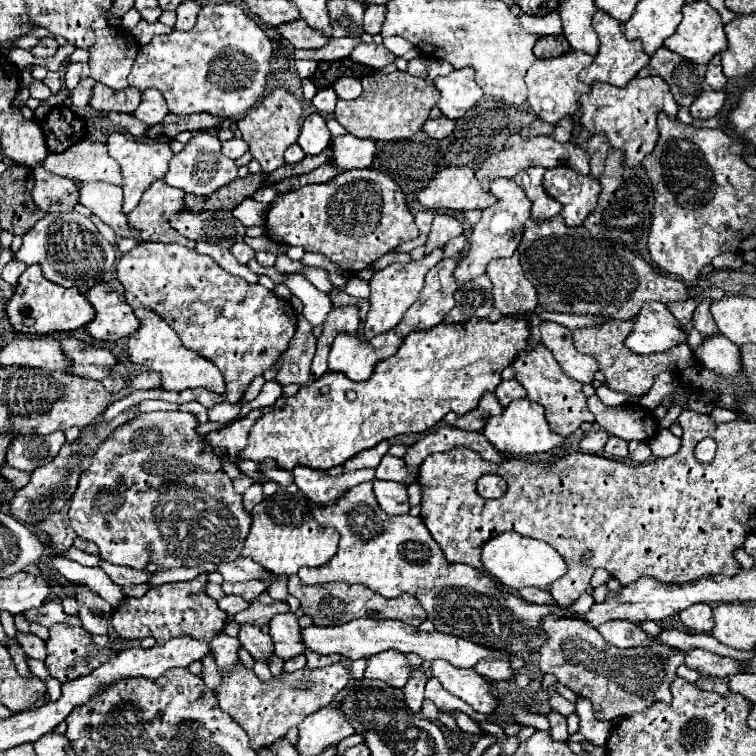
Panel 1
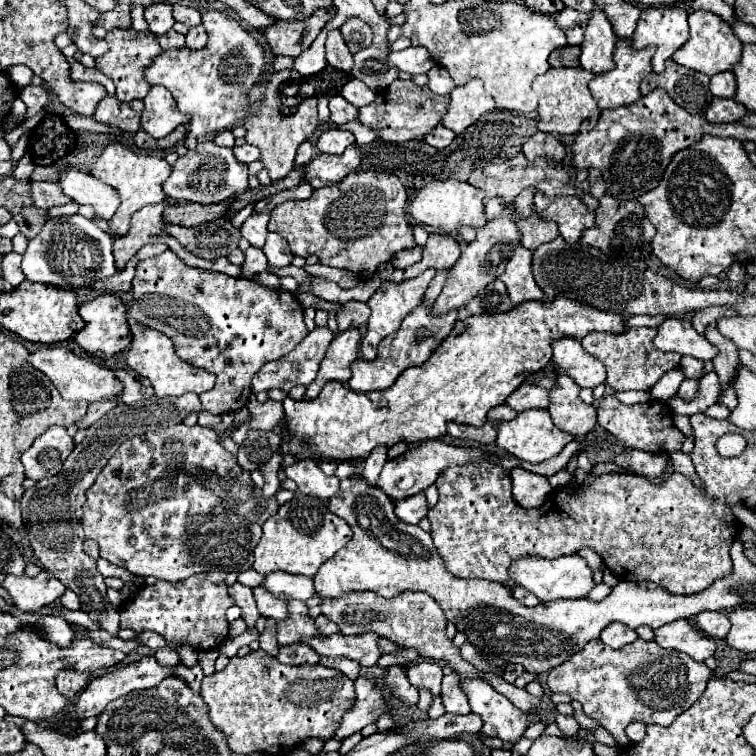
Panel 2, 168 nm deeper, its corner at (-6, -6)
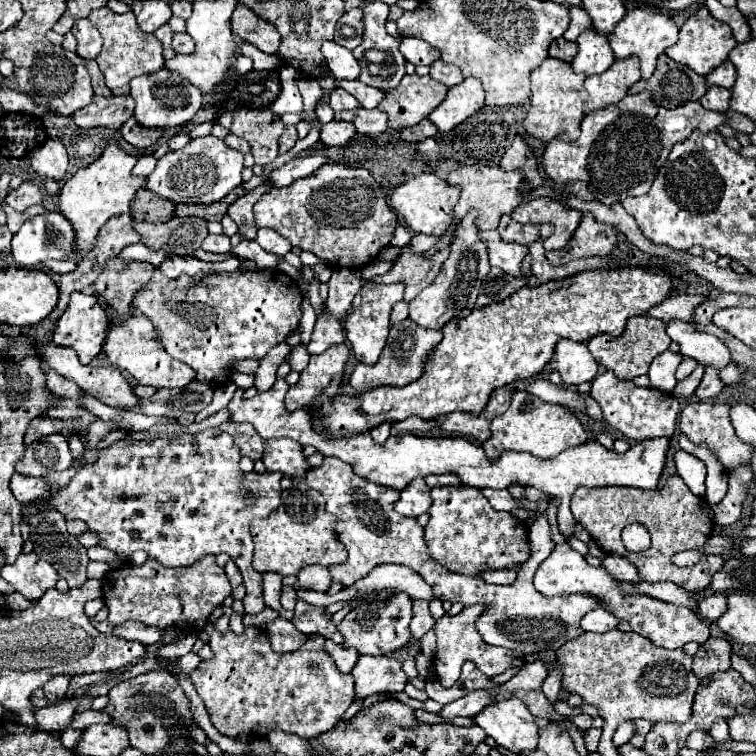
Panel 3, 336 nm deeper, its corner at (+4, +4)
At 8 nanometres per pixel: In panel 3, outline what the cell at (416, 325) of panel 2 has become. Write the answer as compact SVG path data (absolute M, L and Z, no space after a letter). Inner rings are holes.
M408 318L392 328L390 334L390 350L384 348L380 362L376 366L356 366L350 376L350 386L356 392L368 392L378 386L408 386L408 382L416 382L424 374L424 366L432 354L432 350L440 344L442 332L440 330L420 330L420 326L412 326Z

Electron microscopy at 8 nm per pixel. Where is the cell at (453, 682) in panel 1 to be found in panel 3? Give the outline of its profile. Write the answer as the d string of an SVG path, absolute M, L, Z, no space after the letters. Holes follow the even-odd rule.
M510 698L486 706L476 714L474 722L490 736L494 742L510 752L522 754L536 750L538 744L538 726L534 716L528 712L522 700Z

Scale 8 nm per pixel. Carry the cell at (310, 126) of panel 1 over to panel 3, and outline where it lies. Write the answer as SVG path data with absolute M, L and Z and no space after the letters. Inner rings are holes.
M328 122L322 126L322 142L326 146L342 146L356 134L356 126L352 122Z

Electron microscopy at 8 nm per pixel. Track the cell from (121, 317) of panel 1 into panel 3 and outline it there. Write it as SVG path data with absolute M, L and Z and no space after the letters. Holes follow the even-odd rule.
M74 292L70 296L68 308L64 310L64 314L56 322L52 342L56 346L76 350L80 364L90 364L92 358L102 350L102 344L104 344L104 338L106 338L106 328L108 328L108 318L106 318L106 312L100 306L100 302L96 302L96 296L86 294L86 292Z

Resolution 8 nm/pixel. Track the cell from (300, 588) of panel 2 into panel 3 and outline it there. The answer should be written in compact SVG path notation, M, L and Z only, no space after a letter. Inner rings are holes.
M308 566L308 568L300 570L300 574L296 574L296 578L304 588L316 590L316 592L328 592L328 588L332 584L332 576L330 576L328 568L324 568L324 566Z

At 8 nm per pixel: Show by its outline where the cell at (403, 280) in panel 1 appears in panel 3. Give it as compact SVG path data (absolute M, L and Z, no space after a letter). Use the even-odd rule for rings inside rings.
M366 282L360 292L352 300L352 314L344 318L344 332L346 340L350 342L350 348L356 356L358 362L362 364L376 364L382 348L388 338L390 330L390 312L396 302L402 300L404 294L404 284L376 284L376 282Z

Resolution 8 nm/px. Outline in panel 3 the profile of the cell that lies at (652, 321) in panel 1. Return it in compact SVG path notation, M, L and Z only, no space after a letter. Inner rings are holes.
M674 320L666 326L666 330L668 330L668 336L680 344L680 352L688 358L694 358L698 364L722 370L732 360L722 340L718 340L712 334L696 330L692 322Z

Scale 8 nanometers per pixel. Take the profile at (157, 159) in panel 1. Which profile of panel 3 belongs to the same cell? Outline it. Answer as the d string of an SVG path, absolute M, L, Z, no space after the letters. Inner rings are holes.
M110 144L104 154L90 166L80 168L64 186L60 194L60 212L64 218L72 224L74 230L74 244L76 244L76 254L84 256L92 250L96 242L96 234L100 228L114 216L126 214L130 210L130 202L136 194L146 184L146 178L136 178L132 176L132 168L138 160L118 146Z

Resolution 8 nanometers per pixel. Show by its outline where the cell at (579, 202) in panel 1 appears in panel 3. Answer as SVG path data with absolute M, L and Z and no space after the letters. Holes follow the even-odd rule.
M534 198L534 200L520 204L510 214L510 218L520 224L544 224L544 222L552 224L554 234L546 240L544 248L546 250L560 250L560 248L568 246L574 230L580 224L582 214L572 208L562 206L560 202L556 202L552 198Z

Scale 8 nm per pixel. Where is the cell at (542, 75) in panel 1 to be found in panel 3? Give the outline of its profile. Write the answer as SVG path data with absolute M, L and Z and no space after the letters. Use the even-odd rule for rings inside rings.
M546 58L536 70L532 70L532 108L524 118L526 134L548 142L552 138L560 138L564 142L574 142L580 134L580 120L584 118L584 74L574 74L570 64L558 62L556 58Z

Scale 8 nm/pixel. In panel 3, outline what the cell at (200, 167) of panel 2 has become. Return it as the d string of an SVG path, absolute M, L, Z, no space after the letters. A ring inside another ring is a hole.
M214 136L190 140L184 148L168 152L156 164L156 170L148 176L146 188L174 204L212 204L224 198L230 190L240 186L244 156L232 148L224 148L224 142Z

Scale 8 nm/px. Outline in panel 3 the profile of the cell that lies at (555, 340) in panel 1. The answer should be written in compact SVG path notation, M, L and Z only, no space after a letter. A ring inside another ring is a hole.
M560 340L556 346L556 370L564 384L578 386L582 382L592 382L598 374L598 364L588 352L586 344L572 340Z

